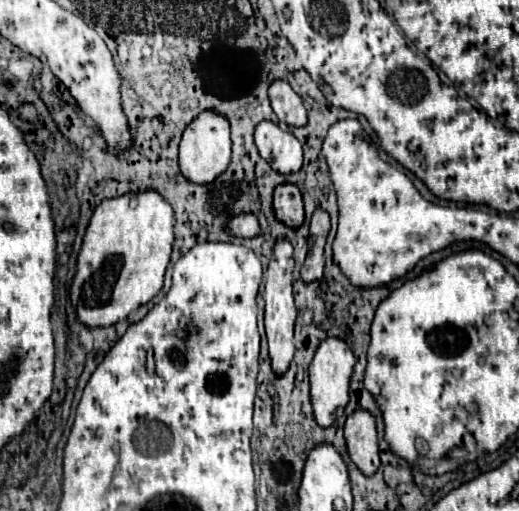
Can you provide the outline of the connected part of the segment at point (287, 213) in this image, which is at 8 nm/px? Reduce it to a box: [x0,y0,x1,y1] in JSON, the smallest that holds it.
[274,184,304,228]

